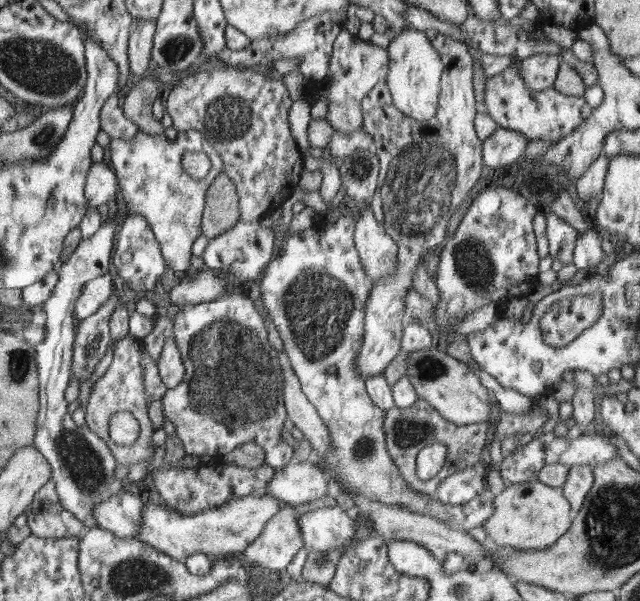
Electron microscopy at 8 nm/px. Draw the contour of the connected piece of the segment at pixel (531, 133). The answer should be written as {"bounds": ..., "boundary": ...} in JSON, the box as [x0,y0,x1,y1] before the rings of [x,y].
{"bounds":[484,57,593,142],"boundary":[[[512,57],[515,61],[502,74],[494,75],[494,78],[486,80],[486,94],[484,100],[488,108],[488,114],[499,125],[522,132],[533,139],[553,140],[555,142],[572,134],[578,126],[589,119],[593,108],[584,96],[568,96],[559,93],[555,88],[543,91],[533,91],[528,84],[521,79],[517,64],[519,59]]]}

